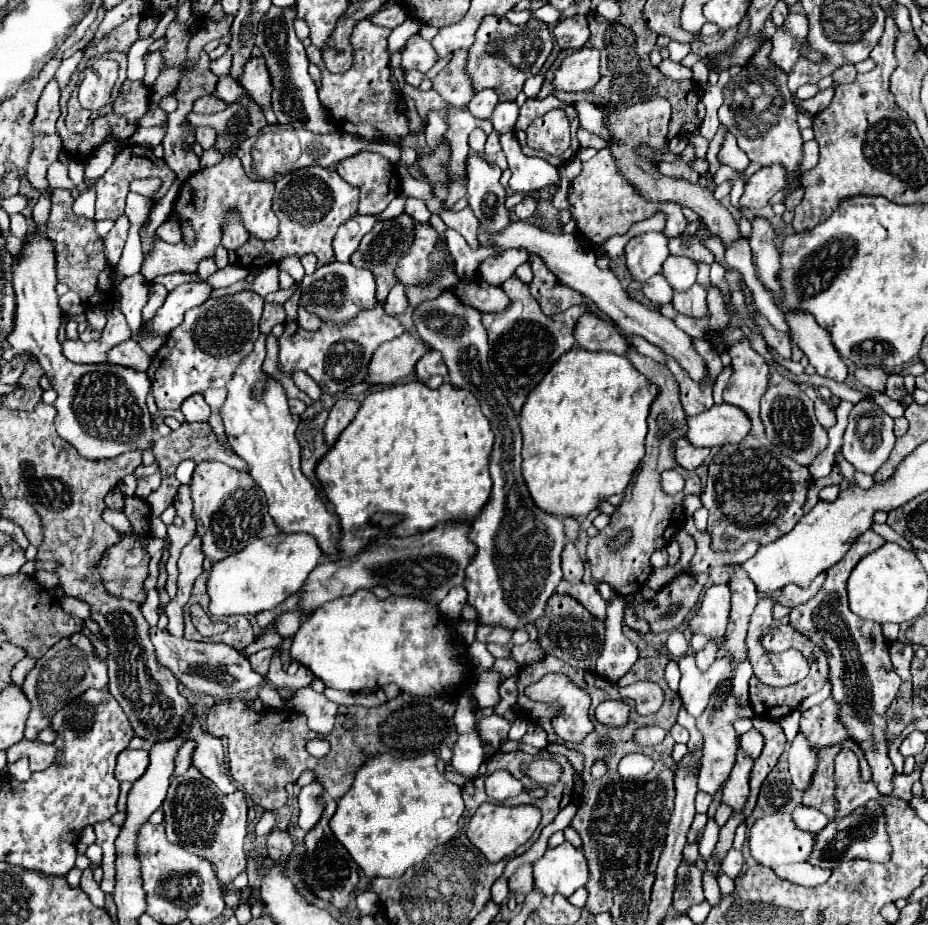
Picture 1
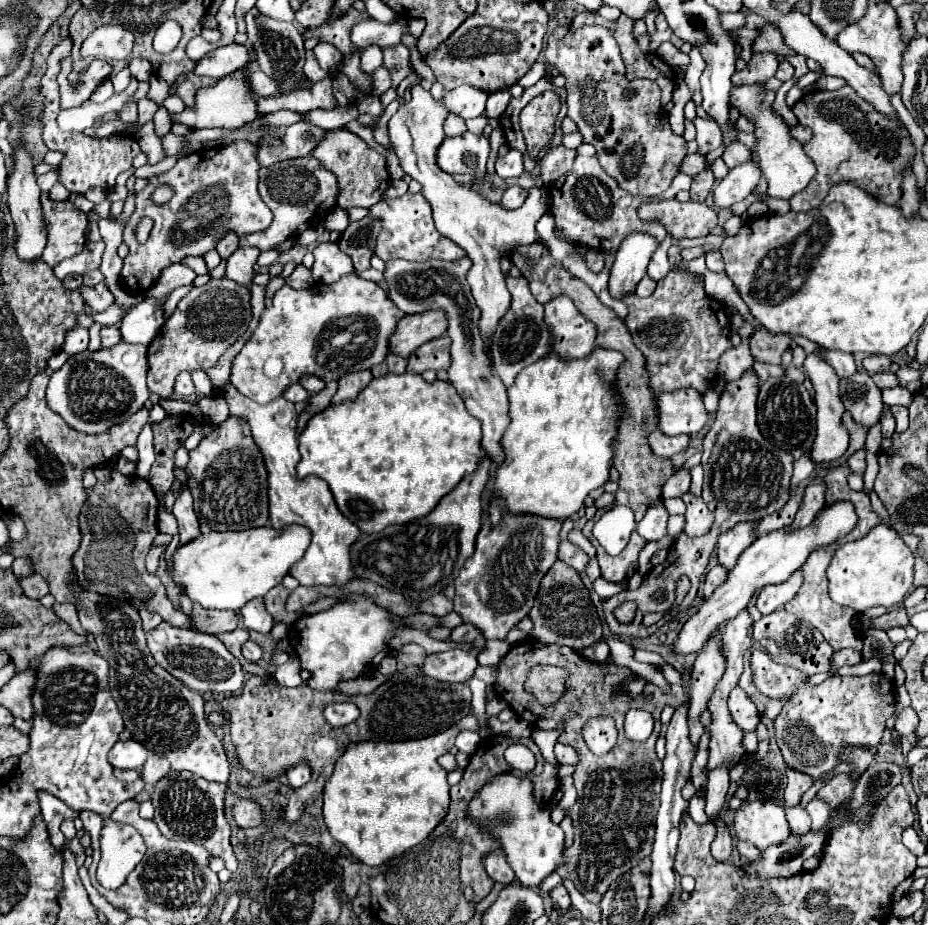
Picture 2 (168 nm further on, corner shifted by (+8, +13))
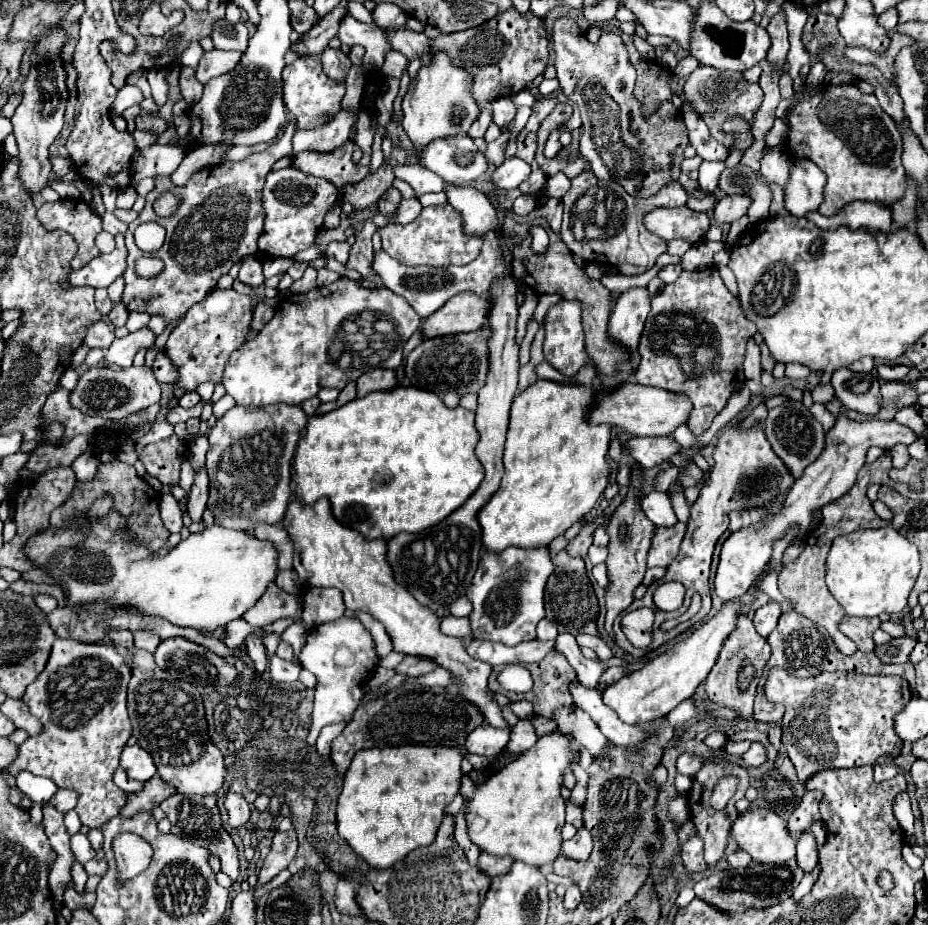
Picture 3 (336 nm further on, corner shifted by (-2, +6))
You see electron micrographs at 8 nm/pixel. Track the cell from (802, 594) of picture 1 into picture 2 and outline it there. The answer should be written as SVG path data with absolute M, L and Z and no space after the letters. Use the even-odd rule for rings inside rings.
M795 572L795 574L791 574L789 580L781 582L781 584L765 586L761 590L761 594L757 596L757 608L759 608L759 612L763 616L775 612L785 602L789 602L795 596L795 592L799 592L801 584L803 584L803 576L801 576L801 572Z

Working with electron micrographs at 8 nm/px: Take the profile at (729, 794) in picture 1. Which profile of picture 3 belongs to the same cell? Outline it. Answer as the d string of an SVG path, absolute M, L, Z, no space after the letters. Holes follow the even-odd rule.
M741 615L741 619L737 621L737 629L725 641L725 647L721 649L719 659L705 681L705 691L707 691L709 701L733 709L741 721L749 721L753 713L753 699L755 699L757 683L761 679L761 671L767 659L769 659L767 641L755 631L751 619L747 615Z

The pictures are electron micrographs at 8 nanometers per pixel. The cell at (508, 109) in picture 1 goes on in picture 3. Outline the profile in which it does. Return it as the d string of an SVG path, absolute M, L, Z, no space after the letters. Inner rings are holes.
M509 97L493 101L493 121L499 127L505 127L515 117L515 111L517 111L517 107L513 105L513 101Z

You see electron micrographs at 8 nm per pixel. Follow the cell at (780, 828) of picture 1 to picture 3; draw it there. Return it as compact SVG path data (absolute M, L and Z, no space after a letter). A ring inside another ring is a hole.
M745 811L733 823L731 835L757 863L785 863L795 857L795 839L787 829L787 821L775 811Z

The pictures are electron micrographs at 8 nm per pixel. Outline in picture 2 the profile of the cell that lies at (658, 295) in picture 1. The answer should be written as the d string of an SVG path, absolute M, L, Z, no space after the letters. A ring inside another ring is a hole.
M667 233L667 238L659 244L659 248L653 252L651 260L649 260L649 268L647 268L647 274L653 278L653 280L661 280L663 276L667 276L671 272L671 266L667 262L667 248L671 244L671 235Z

